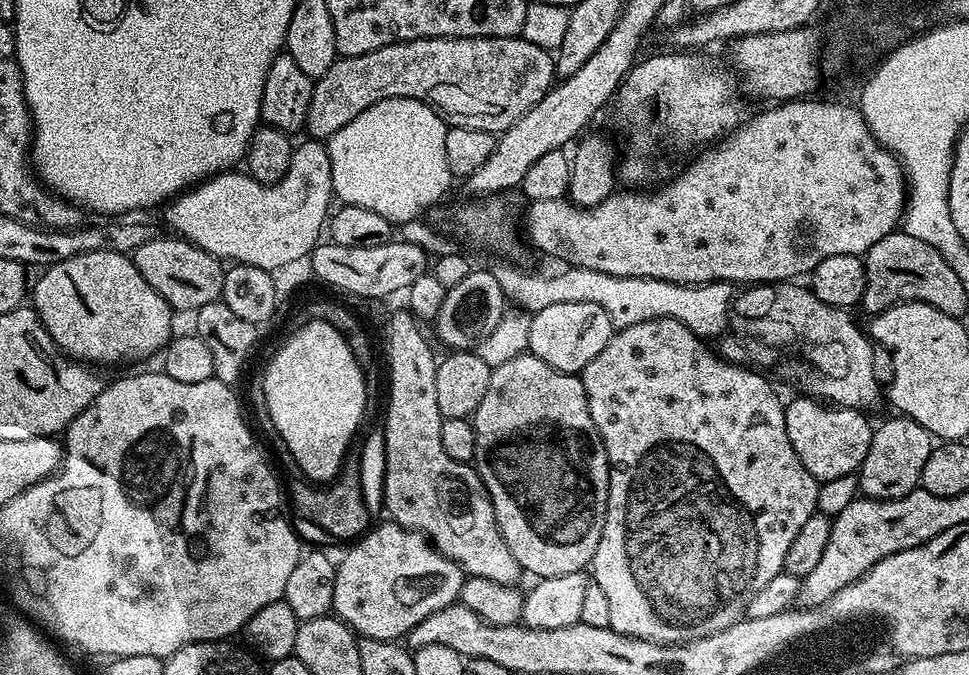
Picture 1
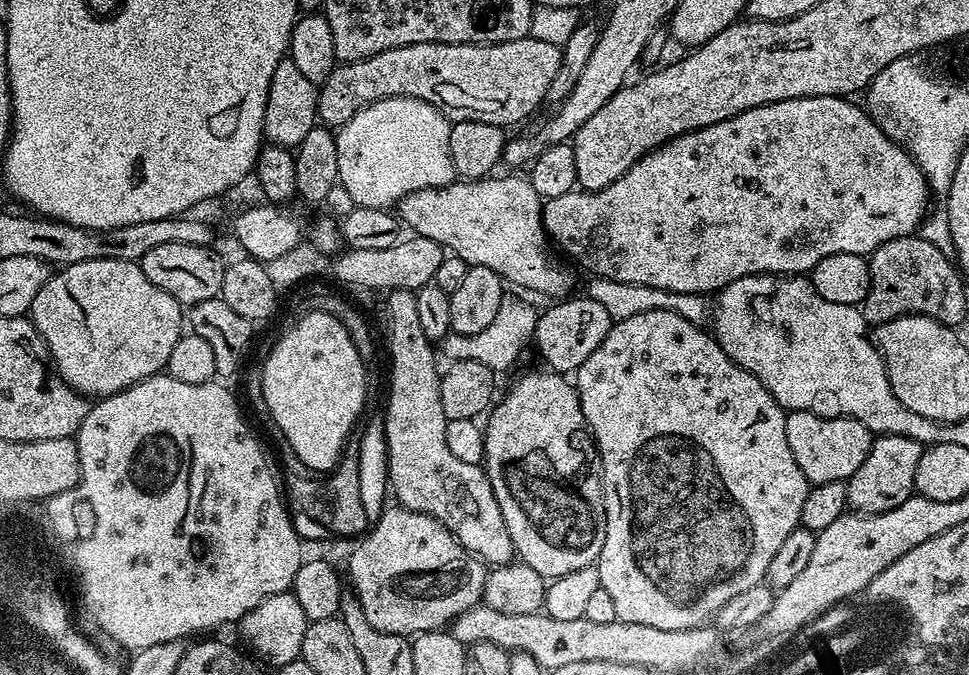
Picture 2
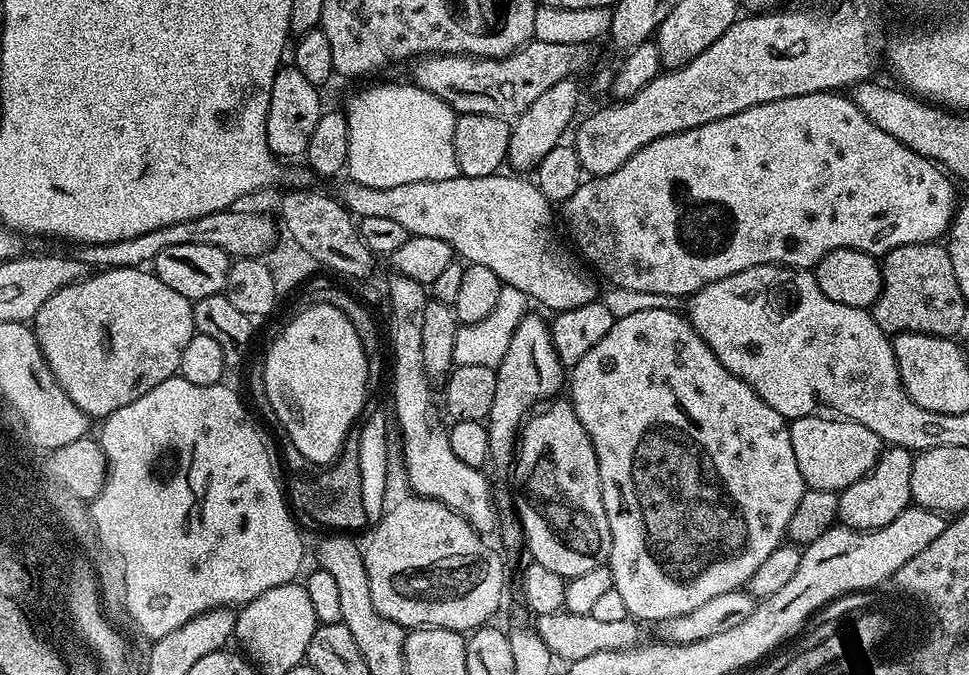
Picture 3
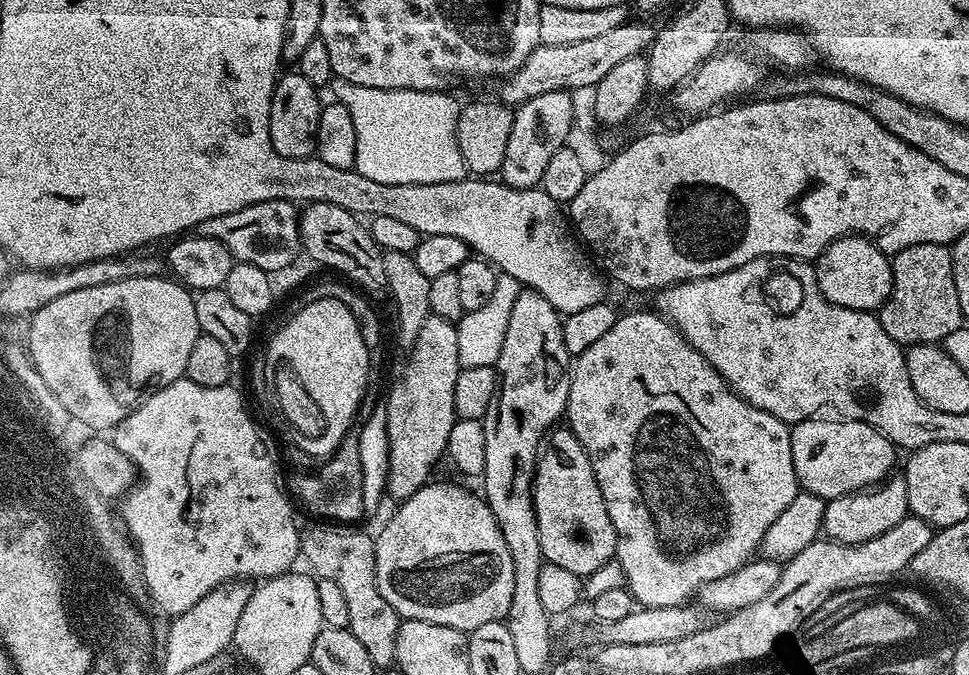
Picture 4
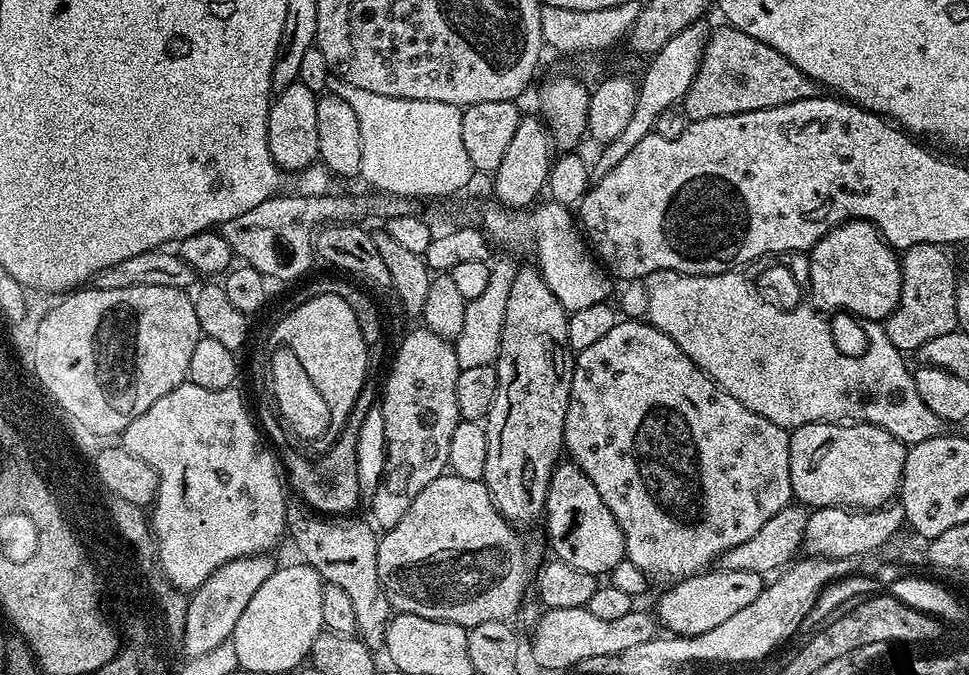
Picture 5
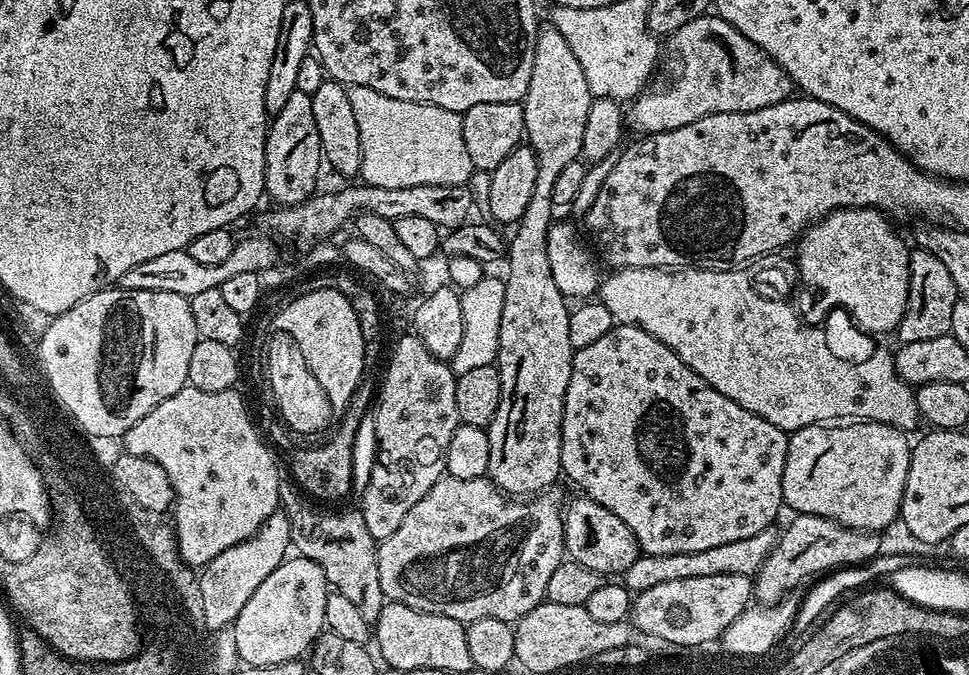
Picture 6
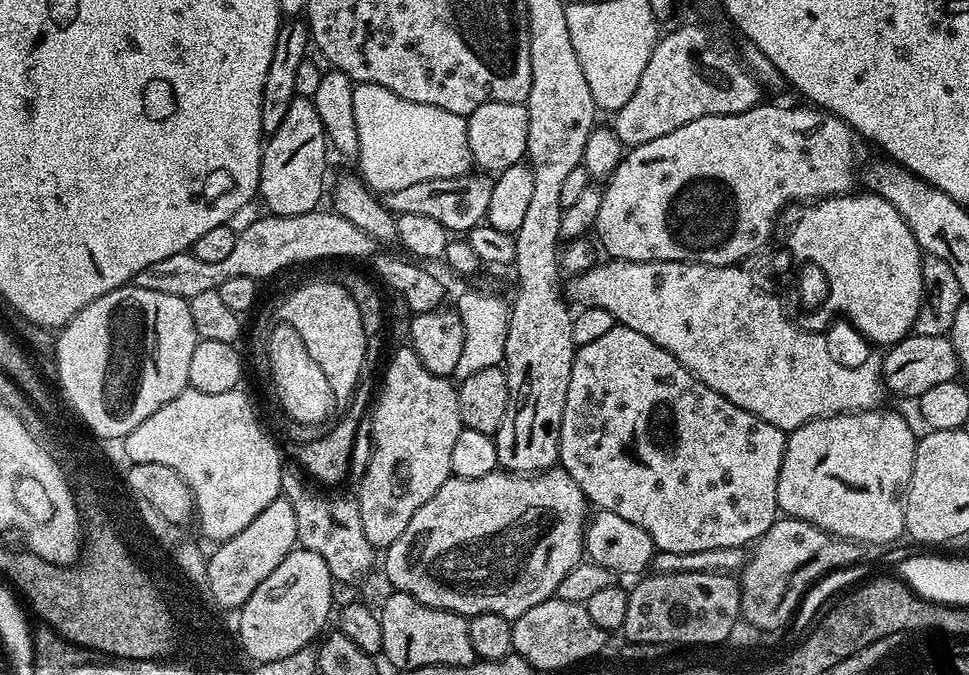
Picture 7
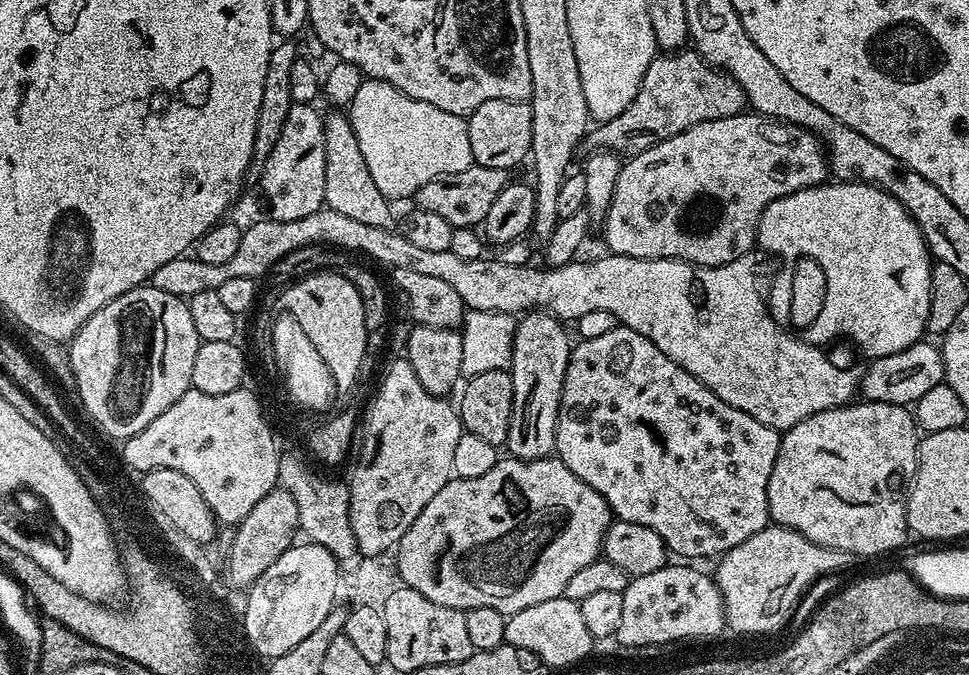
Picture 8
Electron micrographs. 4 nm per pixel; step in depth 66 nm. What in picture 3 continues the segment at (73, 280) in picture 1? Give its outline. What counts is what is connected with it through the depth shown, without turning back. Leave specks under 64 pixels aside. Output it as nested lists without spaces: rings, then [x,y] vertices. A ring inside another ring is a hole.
[[[143,267],[106,268],[88,275],[85,280],[79,280],[76,284],[62,286],[62,290],[58,290],[58,294],[51,296],[38,310],[34,321],[34,331],[36,341],[40,344],[42,354],[50,366],[54,378],[62,386],[62,390],[70,398],[70,402],[74,402],[74,406],[78,406],[78,410],[82,410],[89,418],[96,418],[96,416],[103,418],[114,410],[134,402],[134,398],[142,398],[142,394],[149,392],[155,384],[166,382],[179,373],[182,350],[186,350],[186,342],[190,342],[190,338],[197,333],[192,306],[193,301],[182,298],[182,294],[177,294],[175,290],[170,290],[170,286],[166,286],[166,282],[159,280],[156,273],[151,270],[145,270]]]

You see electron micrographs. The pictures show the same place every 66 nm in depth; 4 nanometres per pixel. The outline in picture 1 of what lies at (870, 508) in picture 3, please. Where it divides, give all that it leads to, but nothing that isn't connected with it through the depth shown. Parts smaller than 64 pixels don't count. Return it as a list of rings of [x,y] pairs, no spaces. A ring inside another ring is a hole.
[[[893,415],[893,420],[884,420],[875,425],[870,438],[870,450],[860,464],[860,496],[870,500],[893,500],[920,488],[922,466],[930,458],[934,438],[918,422],[909,416]]]

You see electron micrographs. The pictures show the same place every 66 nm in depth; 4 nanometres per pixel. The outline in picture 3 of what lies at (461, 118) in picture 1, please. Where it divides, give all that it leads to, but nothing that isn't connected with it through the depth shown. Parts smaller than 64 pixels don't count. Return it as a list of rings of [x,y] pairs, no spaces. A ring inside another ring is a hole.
[[[535,38],[516,52],[497,60],[483,56],[421,56],[411,65],[416,87],[442,98],[457,114],[490,114],[515,118],[531,106],[550,86],[579,77],[592,64],[593,49],[587,44],[542,42]]]

